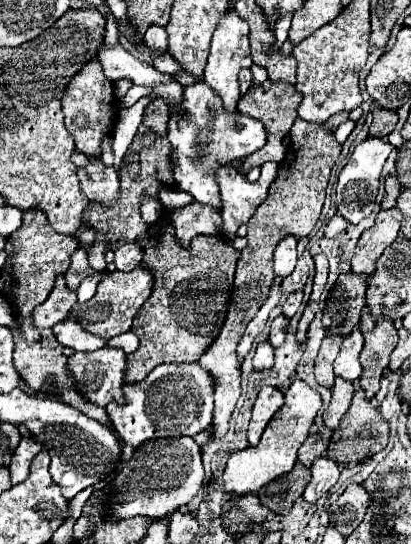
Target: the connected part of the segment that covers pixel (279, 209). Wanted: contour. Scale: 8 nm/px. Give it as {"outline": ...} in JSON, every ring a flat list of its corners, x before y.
{"outline":[[338,113,338,115,332,115,322,127,314,127,312,123,306,123,300,117,294,121,290,131,290,145,288,145,290,149,286,151,286,157,282,161,284,165,280,165,278,177,270,185,268,199,262,203,262,207,258,207,258,211,248,223,248,235,246,235,248,247,242,249,238,259,234,293,226,313,226,323,218,339,210,345,210,351,206,351,206,355,202,355,202,359,198,361,204,369,208,369,216,377,216,383,218,383,218,391,214,395,216,407,214,407,214,421,212,421,212,435,216,437,226,435,230,415,240,397,240,363,236,357,236,345,246,325,254,319,258,309,268,299,268,293,274,281,272,253,284,237,294,235,296,239,302,239,314,229,324,205,324,191,328,185,330,169,342,151,342,145,334,139,334,131,346,119,348,119,348,113]]}

